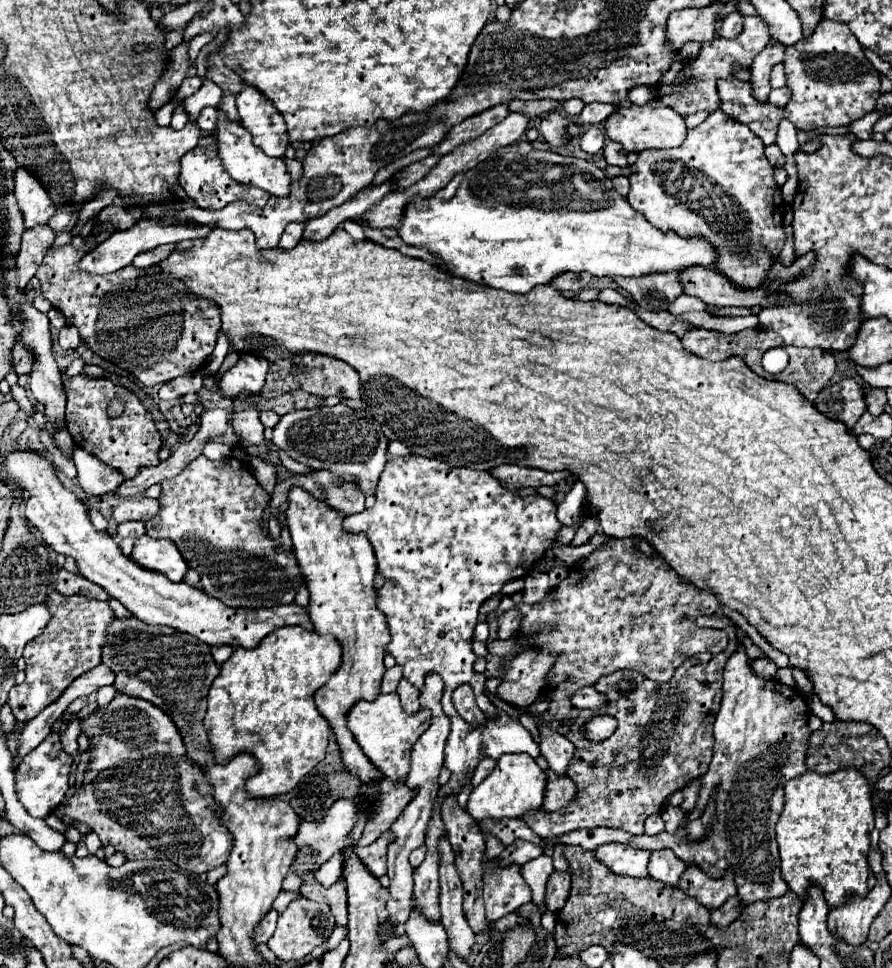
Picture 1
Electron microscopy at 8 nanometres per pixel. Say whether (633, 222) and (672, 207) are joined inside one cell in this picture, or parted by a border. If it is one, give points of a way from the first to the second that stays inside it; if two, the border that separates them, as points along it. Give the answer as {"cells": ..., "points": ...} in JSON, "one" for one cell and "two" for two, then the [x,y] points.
{"cells":"two","points":[[626,197],[630,207],[644,215],[654,227],[659,227],[661,230],[676,231],[678,235],[684,237],[704,236],[713,244]]}

